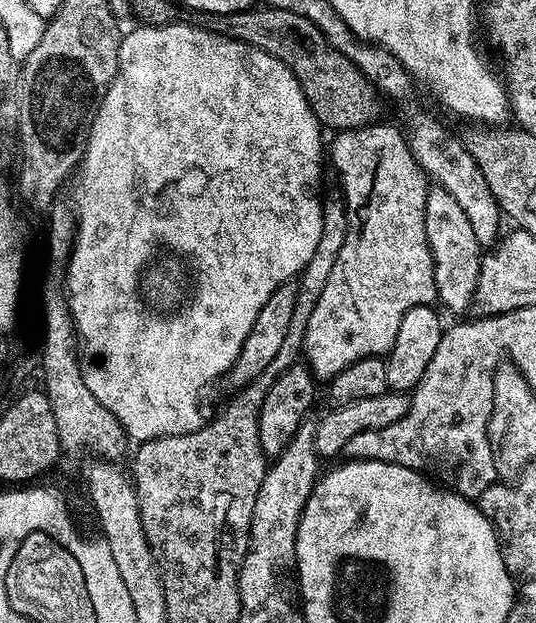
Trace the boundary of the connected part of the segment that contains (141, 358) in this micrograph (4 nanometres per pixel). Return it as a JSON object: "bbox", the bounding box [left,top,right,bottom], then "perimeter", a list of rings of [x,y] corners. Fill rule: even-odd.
{"bbox":[61,24,325,443],"perimeter":[[[140,24],[135,28],[139,29],[122,34],[119,70],[89,126],[87,148],[83,150],[82,159],[87,165],[87,173],[83,173],[83,181],[75,181],[75,172],[69,171],[61,183],[85,183],[79,185],[83,233],[79,233],[79,249],[75,249],[75,265],[71,265],[71,305],[75,305],[75,317],[79,317],[79,326],[74,332],[77,337],[87,337],[81,344],[83,382],[89,391],[93,391],[93,399],[118,419],[124,434],[130,440],[132,437],[135,443],[142,443],[158,437],[195,433],[203,428],[205,417],[199,414],[199,392],[214,377],[222,373],[224,376],[239,358],[247,330],[252,328],[251,317],[261,315],[261,307],[273,291],[298,278],[309,259],[313,259],[323,226],[319,176],[323,173],[323,161],[325,165],[325,141],[323,145],[324,130],[313,115],[293,71],[273,55],[244,41],[222,37],[192,25]],[[235,113],[251,113],[251,153],[247,153],[247,145],[243,145],[243,133],[239,133],[239,117],[235,117]],[[247,193],[251,193],[251,261],[243,265],[235,221],[247,217]]]}

